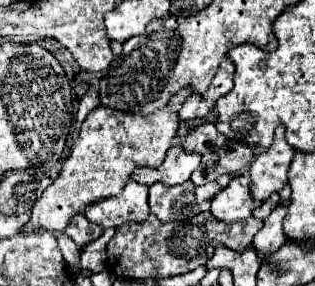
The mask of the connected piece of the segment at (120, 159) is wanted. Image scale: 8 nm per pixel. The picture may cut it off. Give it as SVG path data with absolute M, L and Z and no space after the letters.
M183 88L169 100L165 108L159 108L147 116L111 110L107 106L93 108L81 124L79 138L75 140L71 154L61 168L61 174L35 202L31 210L31 220L25 224L25 230L45 226L53 234L63 232L71 216L83 212L87 204L117 196L137 166L161 166L167 150L171 148L171 140L179 128L181 104L189 96L193 96L193 90Z

